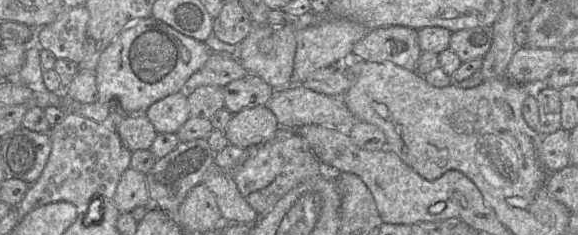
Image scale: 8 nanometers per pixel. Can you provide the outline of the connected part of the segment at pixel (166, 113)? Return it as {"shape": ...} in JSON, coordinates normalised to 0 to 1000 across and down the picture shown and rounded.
{"shape":[[[322,387],[294,400],[266,434],[249,485],[272,566],[308,562],[330,494]]]}

